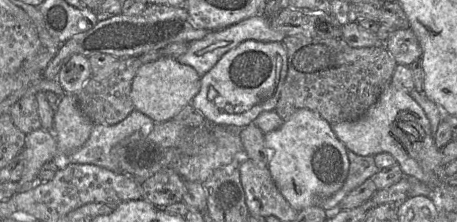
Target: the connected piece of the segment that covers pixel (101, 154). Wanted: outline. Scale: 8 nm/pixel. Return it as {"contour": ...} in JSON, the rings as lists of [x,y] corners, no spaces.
{"contour":[[[133,110],[124,120],[114,125],[94,123],[87,141],[67,155],[69,163],[93,164],[111,171],[120,171],[117,146],[134,133],[148,135],[155,122],[147,115]]]}

